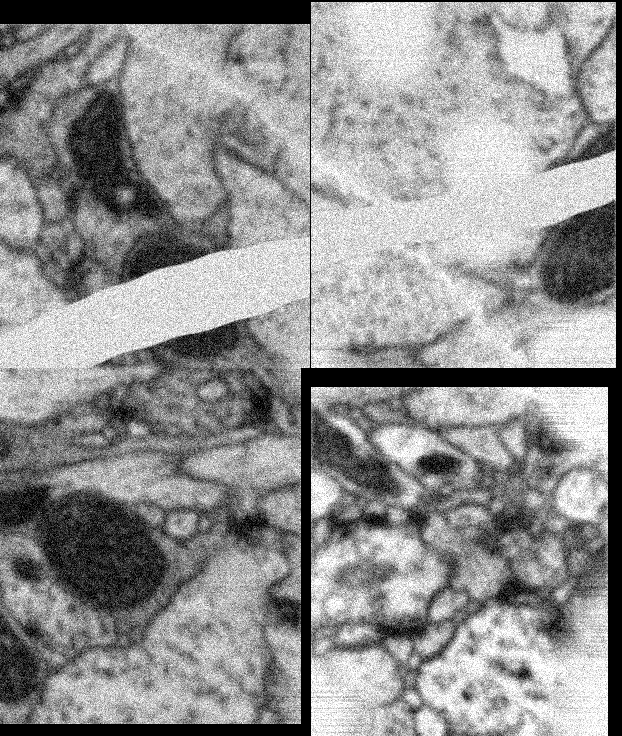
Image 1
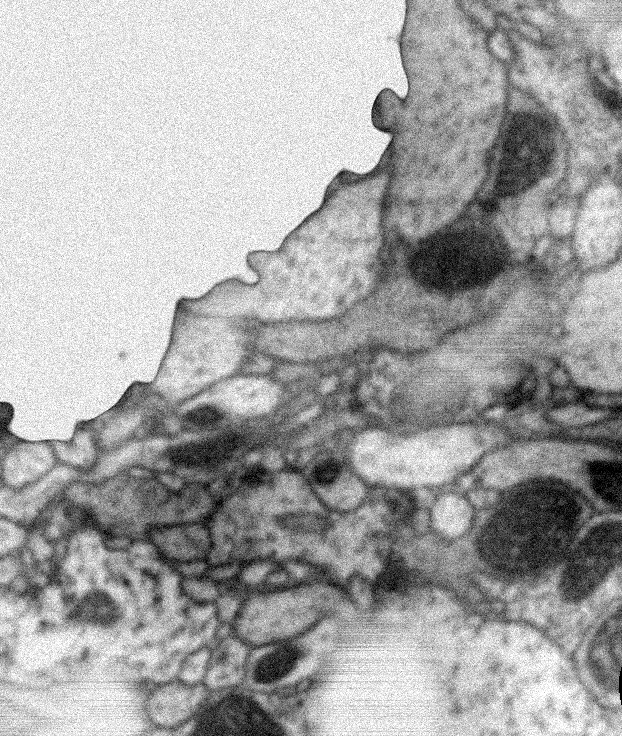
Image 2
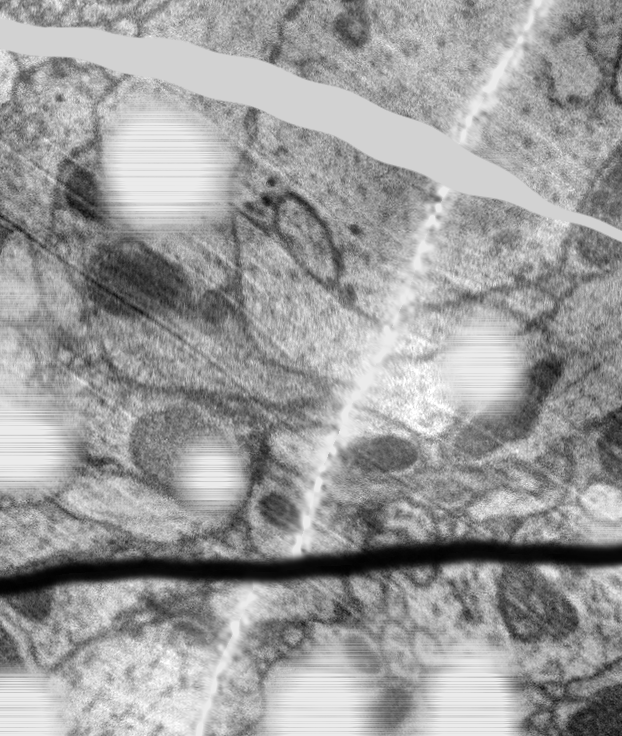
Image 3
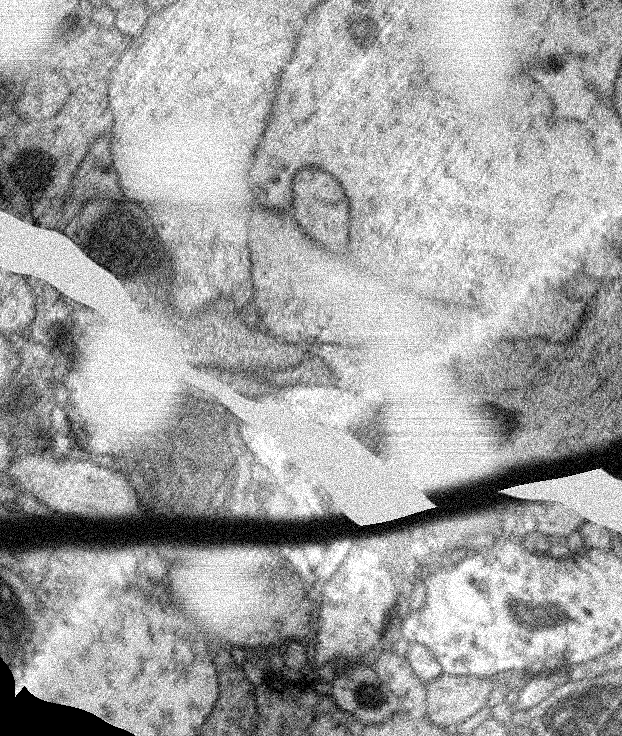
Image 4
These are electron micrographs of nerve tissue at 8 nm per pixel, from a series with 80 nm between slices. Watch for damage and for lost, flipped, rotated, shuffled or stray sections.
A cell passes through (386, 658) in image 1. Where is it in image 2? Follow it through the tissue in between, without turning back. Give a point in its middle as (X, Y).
(267, 617)

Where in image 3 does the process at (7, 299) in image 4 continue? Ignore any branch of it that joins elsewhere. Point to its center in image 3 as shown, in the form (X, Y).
(16, 297)

